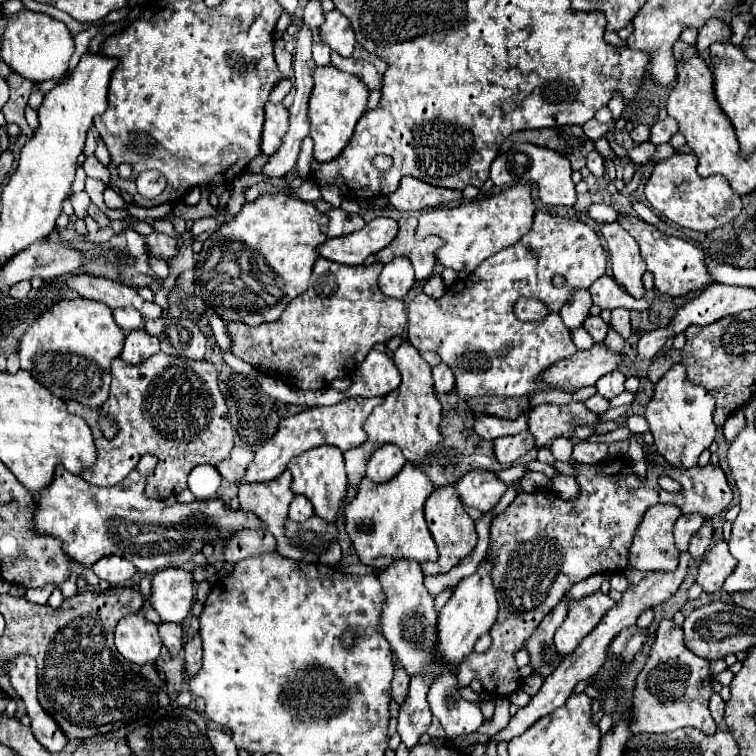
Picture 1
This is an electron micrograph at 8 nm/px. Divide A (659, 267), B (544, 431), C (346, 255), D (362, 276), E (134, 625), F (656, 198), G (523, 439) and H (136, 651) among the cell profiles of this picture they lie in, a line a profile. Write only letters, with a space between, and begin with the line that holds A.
A
B
C
D
E H
F
G

